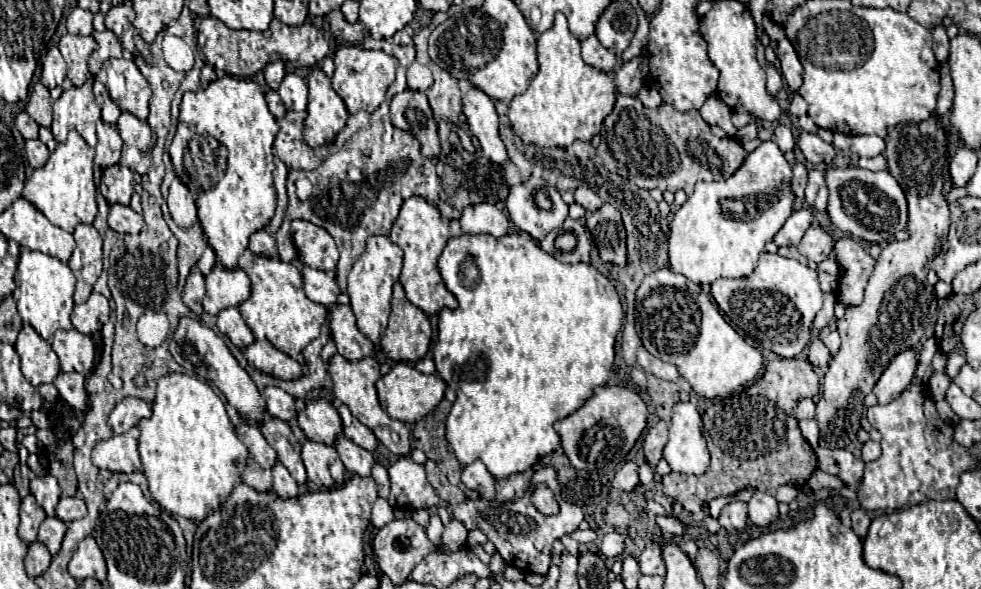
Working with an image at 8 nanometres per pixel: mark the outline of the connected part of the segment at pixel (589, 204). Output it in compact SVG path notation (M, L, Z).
M580 186L580 188L576 188L576 204L580 204L586 210L594 212L594 210L598 210L602 206L602 200L600 200L600 196L594 190Z

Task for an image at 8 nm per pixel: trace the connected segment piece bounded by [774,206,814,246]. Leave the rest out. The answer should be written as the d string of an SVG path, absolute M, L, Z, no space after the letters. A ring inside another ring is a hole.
M804 206L804 208L798 208L792 212L792 216L786 220L786 224L778 230L778 234L774 236L774 242L778 246L788 246L788 244L798 244L804 236L804 232L812 226L812 220L814 220L814 214L812 214L812 208Z

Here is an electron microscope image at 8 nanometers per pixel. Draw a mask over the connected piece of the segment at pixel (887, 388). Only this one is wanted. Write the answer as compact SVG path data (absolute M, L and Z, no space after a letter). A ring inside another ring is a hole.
M908 348L908 352L900 352L896 354L896 358L892 358L892 364L888 364L888 368L882 372L880 380L874 384L874 394L878 398L878 404L888 404L892 400L896 400L902 390L906 390L916 374L918 368L918 350L916 348Z

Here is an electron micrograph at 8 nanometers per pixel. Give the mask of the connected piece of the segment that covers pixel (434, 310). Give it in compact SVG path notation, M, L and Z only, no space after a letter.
M412 196L412 198L404 200L400 214L390 230L390 240L404 250L404 268L400 274L400 284L404 286L408 300L412 304L416 304L416 308L420 308L426 316L438 314L444 306L450 310L458 308L456 298L446 290L442 276L438 272L438 266L436 266L436 258L440 256L448 238L450 238L448 220L444 220L440 216L436 206L428 204L420 196Z

